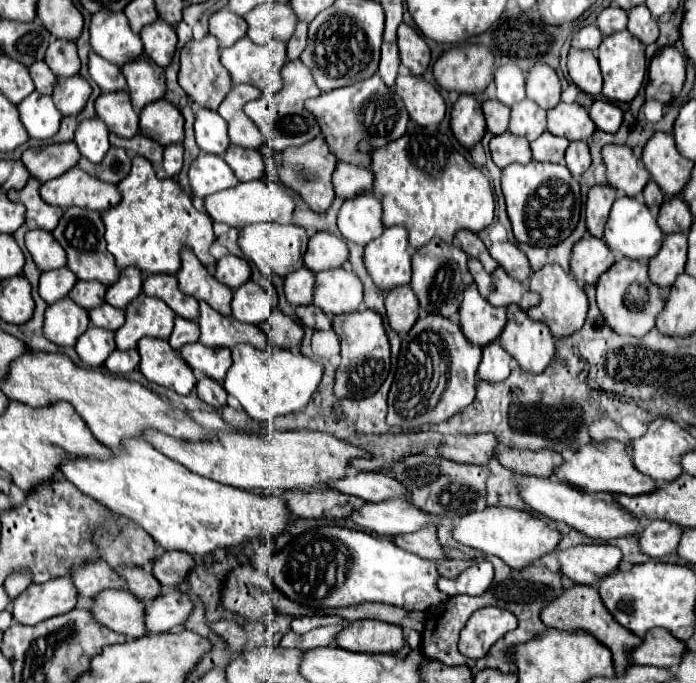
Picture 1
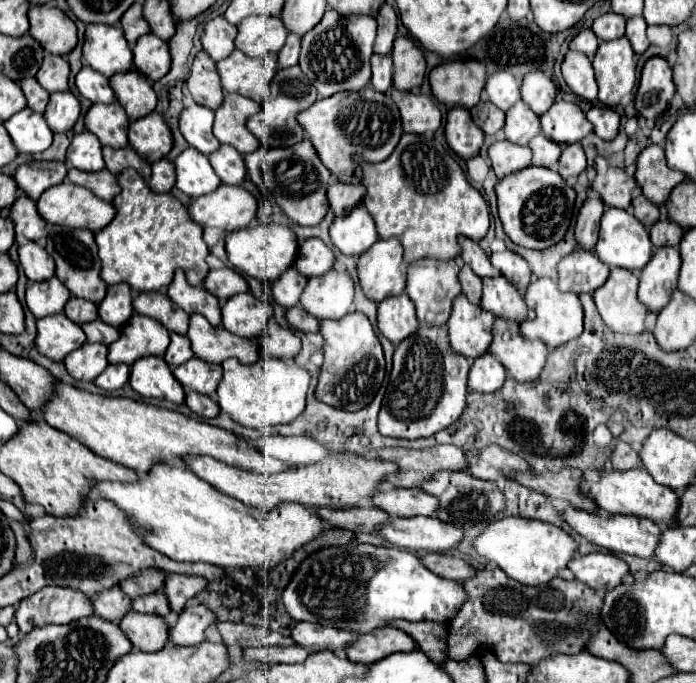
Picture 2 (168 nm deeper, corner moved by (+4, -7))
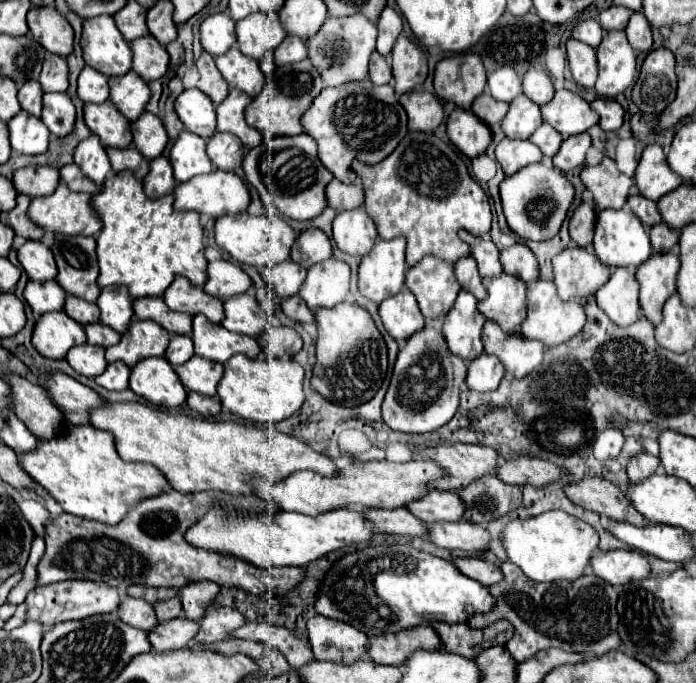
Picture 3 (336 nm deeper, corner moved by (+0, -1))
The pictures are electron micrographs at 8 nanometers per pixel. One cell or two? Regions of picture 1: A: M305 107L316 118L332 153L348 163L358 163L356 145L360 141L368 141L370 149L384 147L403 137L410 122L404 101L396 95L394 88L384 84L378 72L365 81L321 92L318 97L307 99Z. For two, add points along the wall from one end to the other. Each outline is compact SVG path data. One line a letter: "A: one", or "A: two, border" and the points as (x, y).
A: one

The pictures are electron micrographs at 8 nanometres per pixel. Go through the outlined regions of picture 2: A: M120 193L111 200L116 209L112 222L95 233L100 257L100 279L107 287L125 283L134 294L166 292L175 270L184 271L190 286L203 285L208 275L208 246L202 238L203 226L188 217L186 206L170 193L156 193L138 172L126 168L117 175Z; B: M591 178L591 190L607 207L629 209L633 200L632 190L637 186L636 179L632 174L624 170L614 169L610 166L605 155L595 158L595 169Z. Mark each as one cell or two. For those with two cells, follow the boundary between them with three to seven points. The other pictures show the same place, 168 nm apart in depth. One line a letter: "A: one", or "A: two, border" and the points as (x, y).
A: one
B: one

